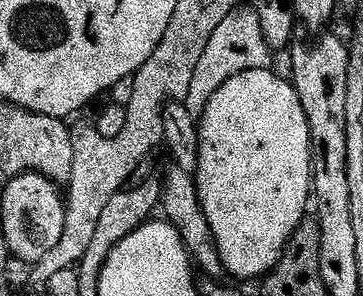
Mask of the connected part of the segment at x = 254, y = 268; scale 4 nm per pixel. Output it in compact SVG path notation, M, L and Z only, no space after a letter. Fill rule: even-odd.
M253 69L237 73L237 77L229 77L229 81L225 81L225 85L221 85L221 89L213 93L211 100L203 108L199 123L199 170L194 174L195 188L199 190L199 200L205 209L205 217L209 217L209 229L213 229L215 244L223 262L223 270L228 276L236 275L239 279L257 278L258 280L275 268L283 251L288 248L293 236L299 231L299 222L302 221L303 214L309 211L309 200L313 195L309 121L305 117L305 109L297 97L294 86L286 78L283 80L281 76L274 75L273 72L274 70L271 69Z

